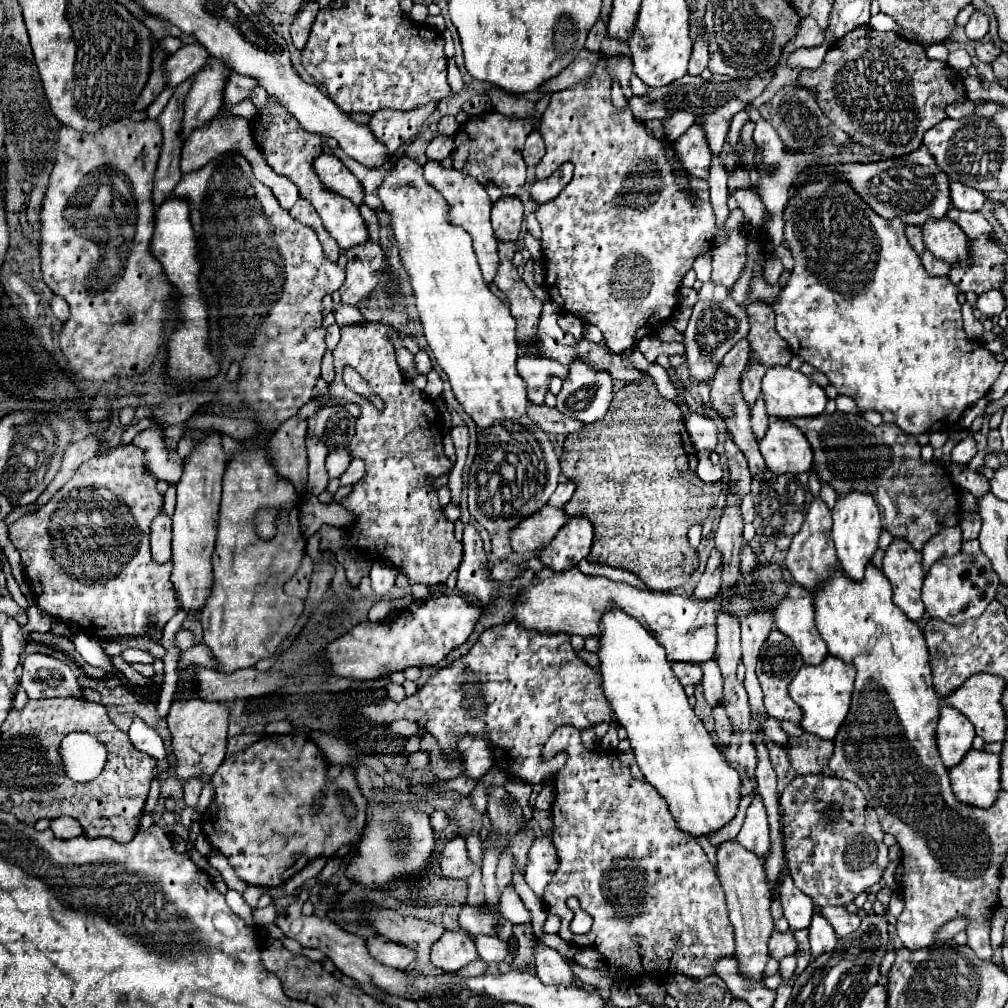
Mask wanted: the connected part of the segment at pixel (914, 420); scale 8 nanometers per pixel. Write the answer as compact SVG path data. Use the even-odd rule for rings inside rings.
M828 174L814 176L790 196L784 220L784 240L796 264L774 314L776 330L792 352L824 372L838 394L854 398L864 410L880 412L884 424L898 424L908 436L958 424L964 410L988 394L1004 364L964 334L956 286L948 278L928 276L904 236L900 218L880 218L844 180Z

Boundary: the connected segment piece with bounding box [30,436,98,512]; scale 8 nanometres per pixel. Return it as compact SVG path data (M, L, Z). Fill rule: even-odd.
M86 436L82 444L72 444L72 446L64 452L64 458L62 458L62 464L60 464L58 474L56 474L54 480L46 486L44 494L36 500L36 504L34 504L34 508L32 508L30 512L36 512L36 510L42 508L44 504L48 504L48 500L60 490L60 486L64 486L64 484L74 476L74 472L78 470L78 466L80 466L82 462L86 462L88 458L94 456L96 448L98 448L98 438L96 438L96 436Z

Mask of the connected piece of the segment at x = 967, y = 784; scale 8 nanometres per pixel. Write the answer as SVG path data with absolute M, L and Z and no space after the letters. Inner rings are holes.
M970 750L962 762L950 768L950 782L960 802L988 808L1000 792L1000 756L984 750Z

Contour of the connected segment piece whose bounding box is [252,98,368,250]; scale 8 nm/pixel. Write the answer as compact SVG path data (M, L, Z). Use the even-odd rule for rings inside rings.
M268 98L268 104L264 106L264 110L260 112L260 116L256 116L252 120L252 136L254 140L262 140L268 138L268 142L256 142L256 148L264 154L266 164L280 176L286 176L288 180L292 180L300 192L300 198L308 200L316 212L320 214L324 228L330 232L330 236L338 242L338 246L342 250L348 250L356 244L364 244L368 242L368 230L364 224L364 218L360 216L360 210L348 202L348 198L342 198L340 194L328 190L320 178L316 176L312 162L314 158L318 158L322 154L322 136L320 134L312 134L306 132L294 118L292 114L280 104L276 102L276 98Z

